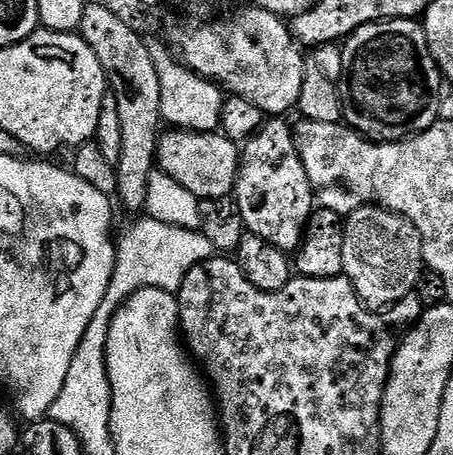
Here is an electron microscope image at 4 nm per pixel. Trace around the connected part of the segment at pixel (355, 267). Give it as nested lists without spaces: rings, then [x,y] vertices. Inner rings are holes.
[[[365,205],[346,218],[343,227],[343,273],[366,308],[380,311],[386,305],[395,305],[407,296],[411,297],[416,292],[424,270],[423,237],[415,224],[404,219],[400,213],[391,213],[377,205]]]

